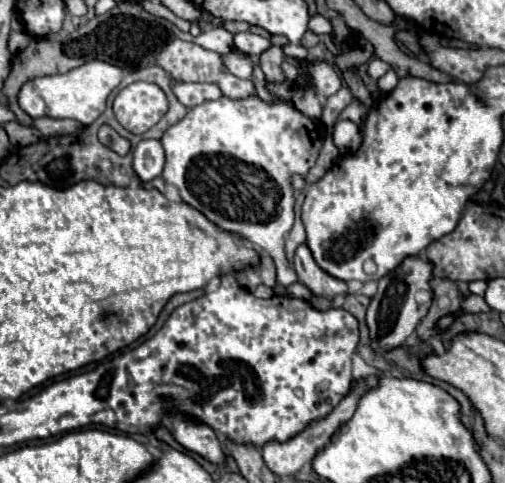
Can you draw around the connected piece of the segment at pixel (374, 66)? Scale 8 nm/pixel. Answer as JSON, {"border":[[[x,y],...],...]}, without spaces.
{"border":[[[375,57],[375,59],[371,59],[371,61],[369,61],[369,75],[371,75],[373,79],[379,79],[385,71],[389,71],[389,65],[387,65],[387,63],[383,63],[381,59],[377,59],[377,57]]]}

